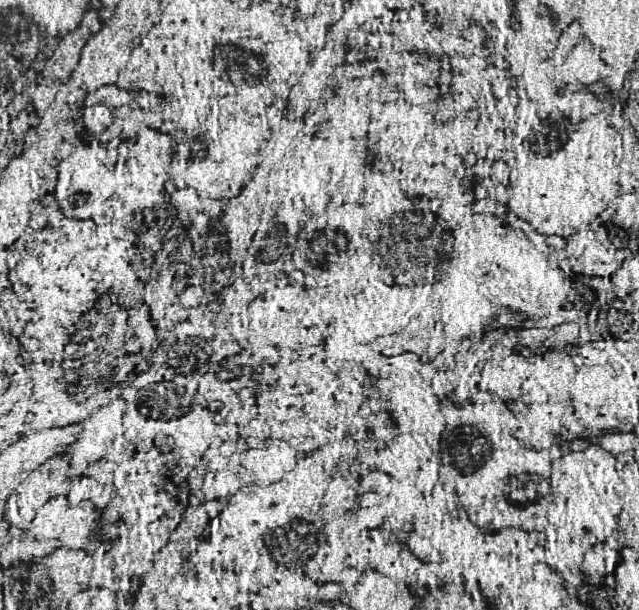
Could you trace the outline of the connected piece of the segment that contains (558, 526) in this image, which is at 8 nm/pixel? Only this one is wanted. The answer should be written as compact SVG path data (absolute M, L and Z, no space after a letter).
M593 444L587 450L581 452L569 452L555 460L549 466L549 478L555 488L555 498L545 510L545 552L549 564L555 568L559 578L567 584L581 586L583 582L583 572L581 572L581 562L587 552L587 548L599 546L605 542L605 538L619 528L619 514L621 514L621 500L623 500L623 480L617 472L617 460L611 452L603 450L601 446Z

